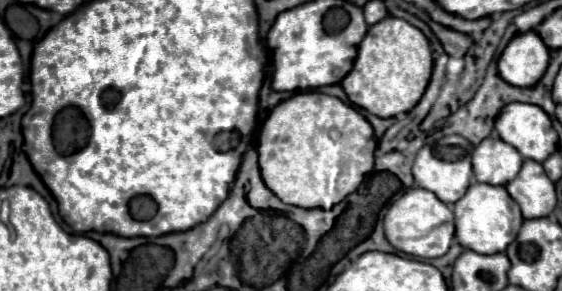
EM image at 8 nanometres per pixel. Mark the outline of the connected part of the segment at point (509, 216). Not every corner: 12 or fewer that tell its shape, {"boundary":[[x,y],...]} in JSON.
{"boundary":[[475,182],[453,204],[455,238],[505,252],[523,216],[505,186]]}

